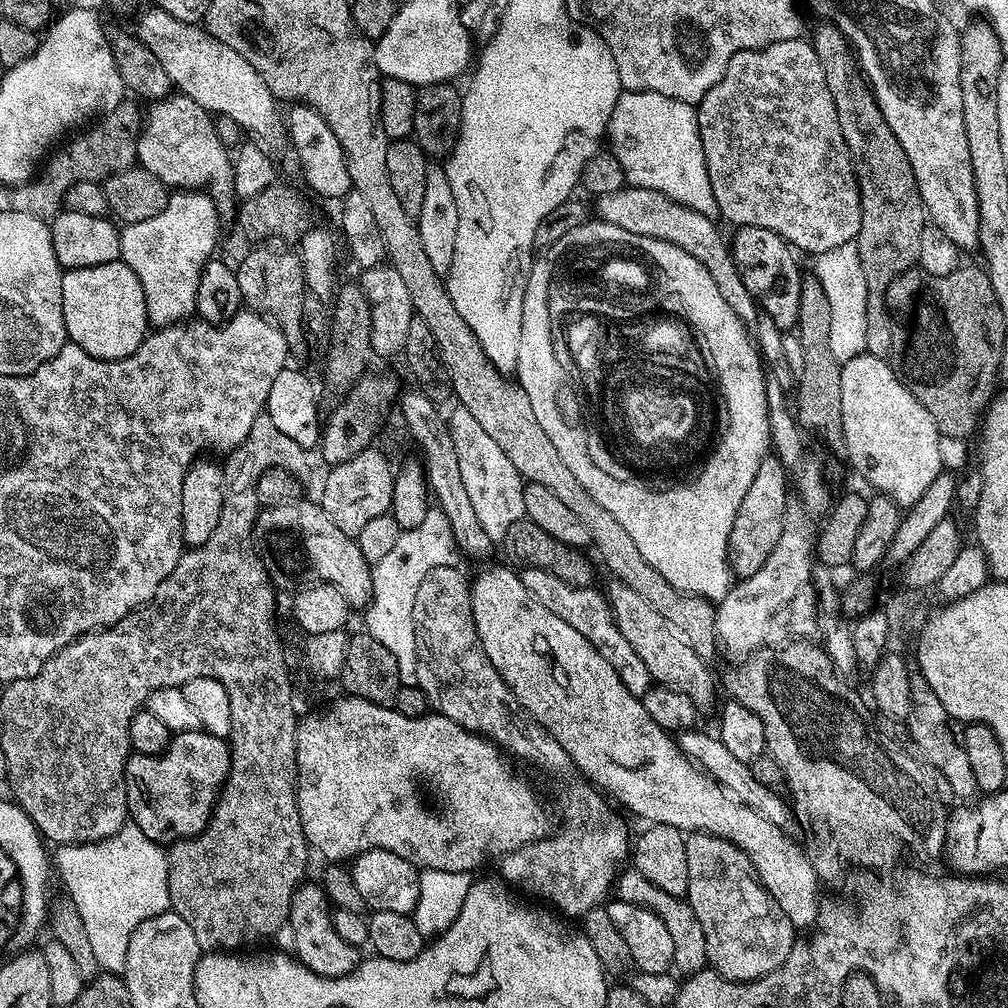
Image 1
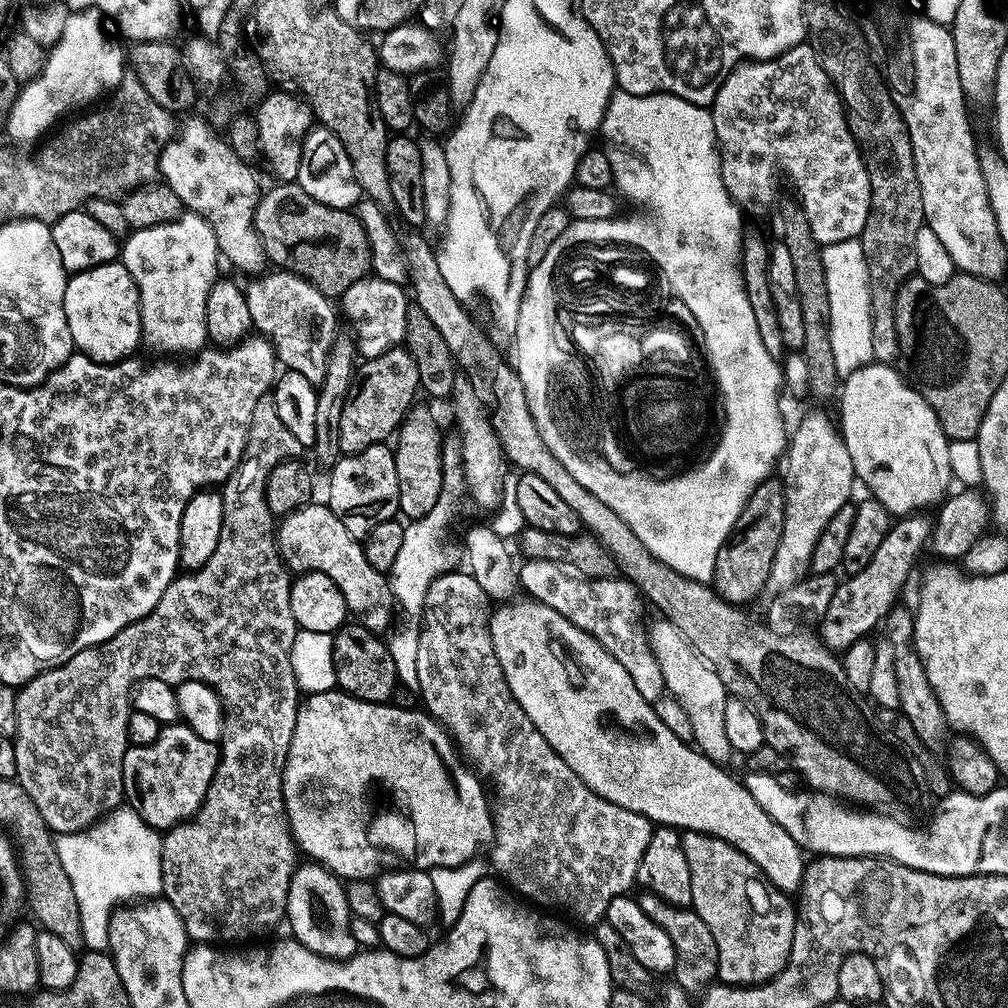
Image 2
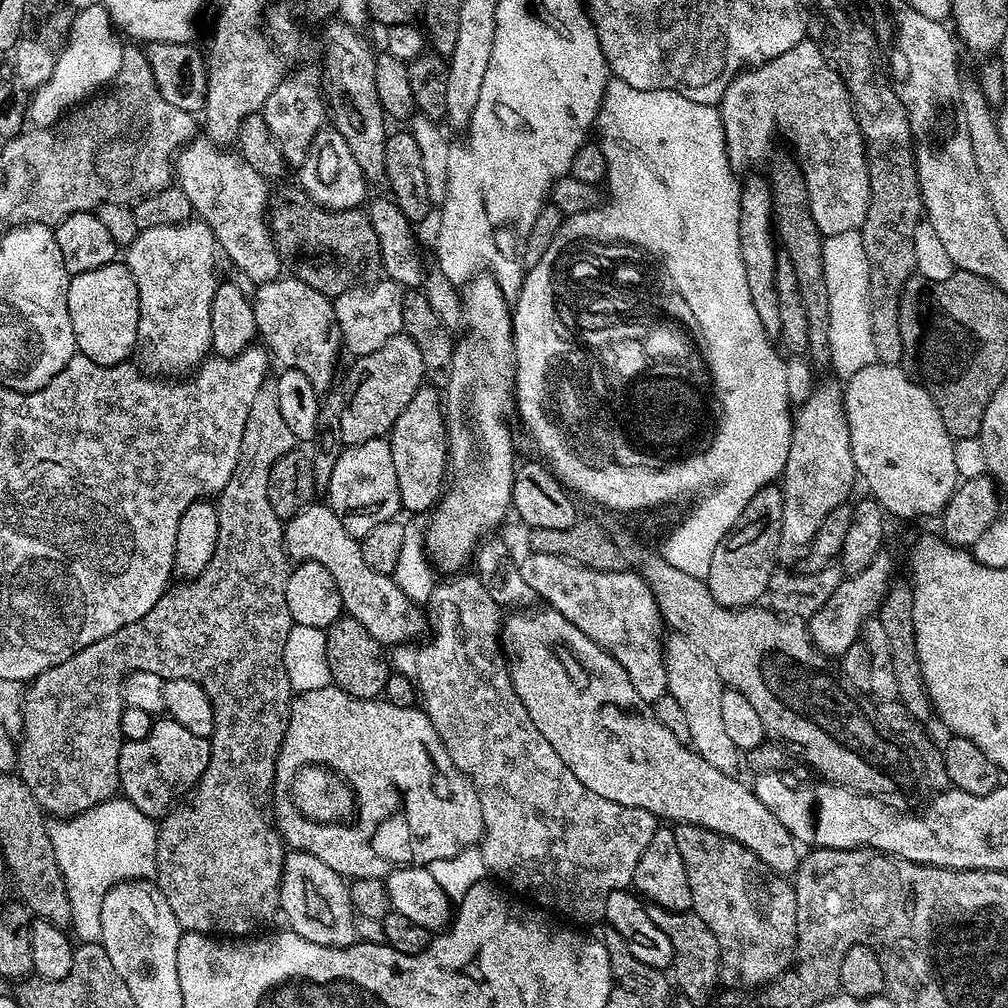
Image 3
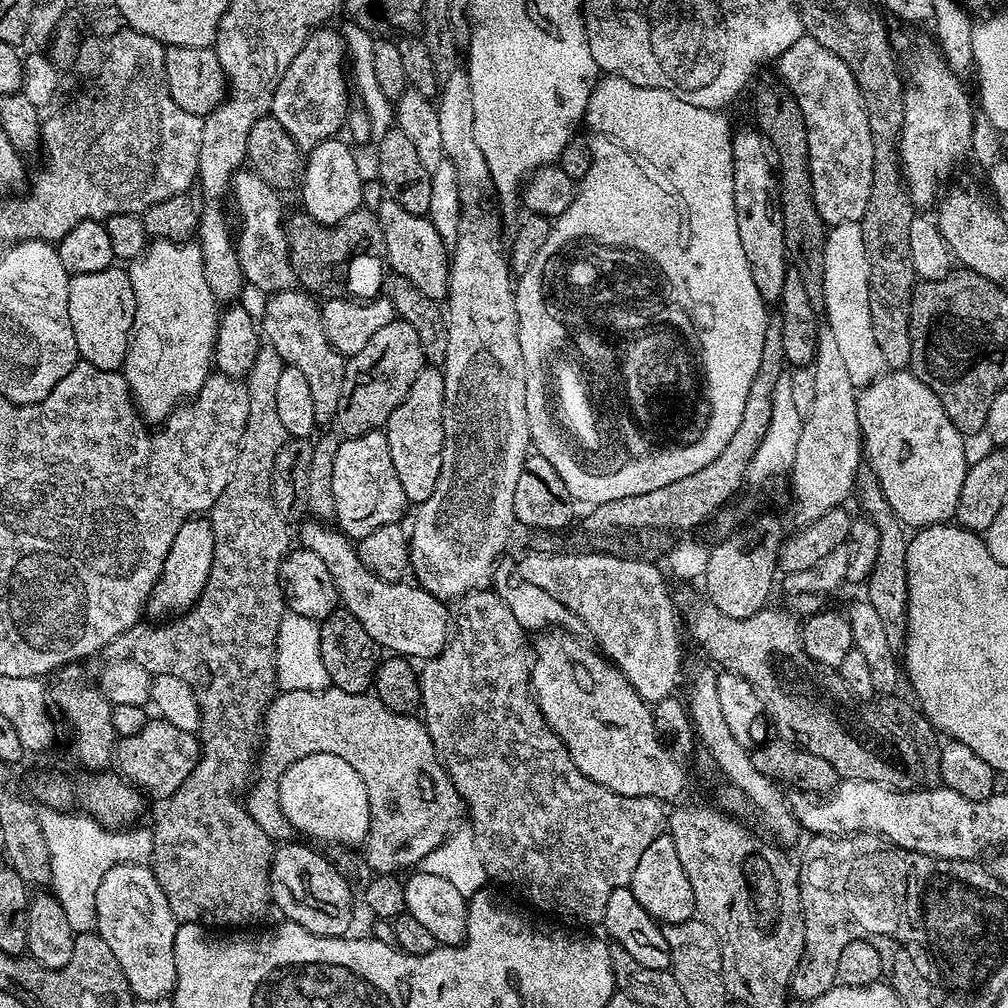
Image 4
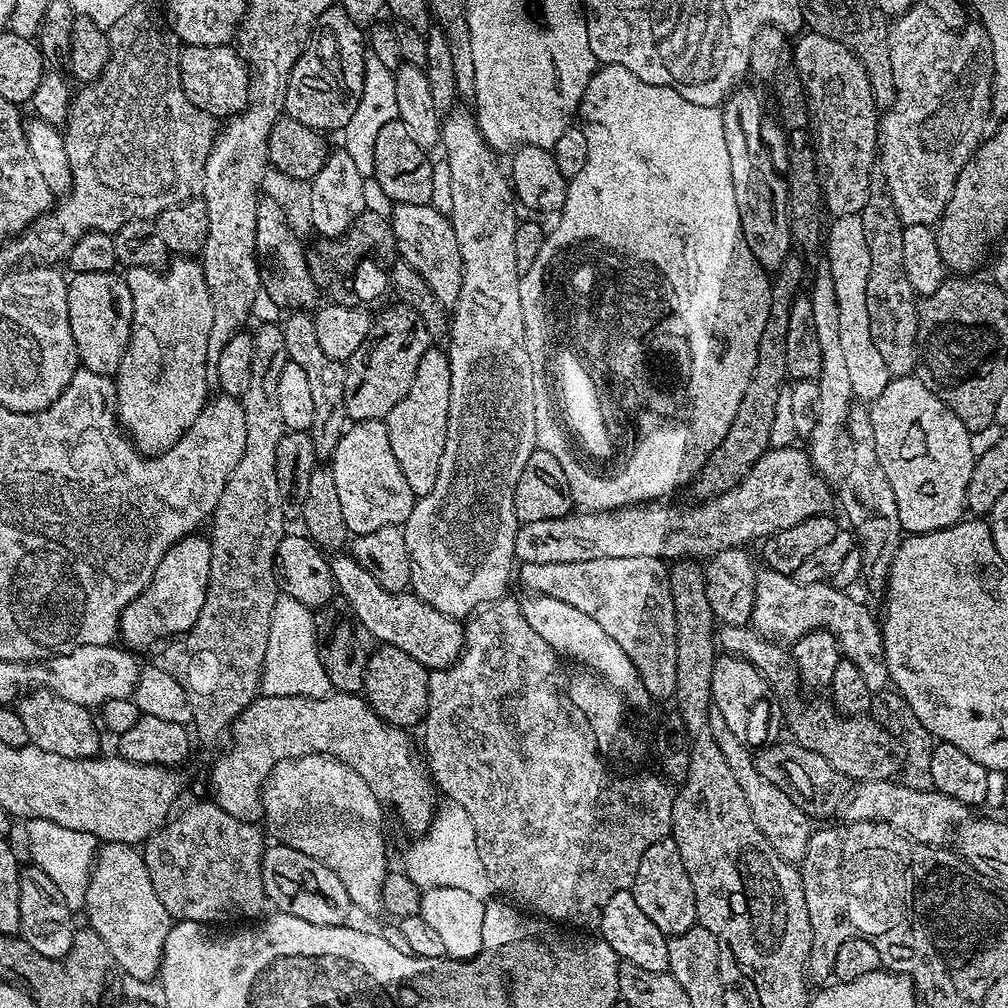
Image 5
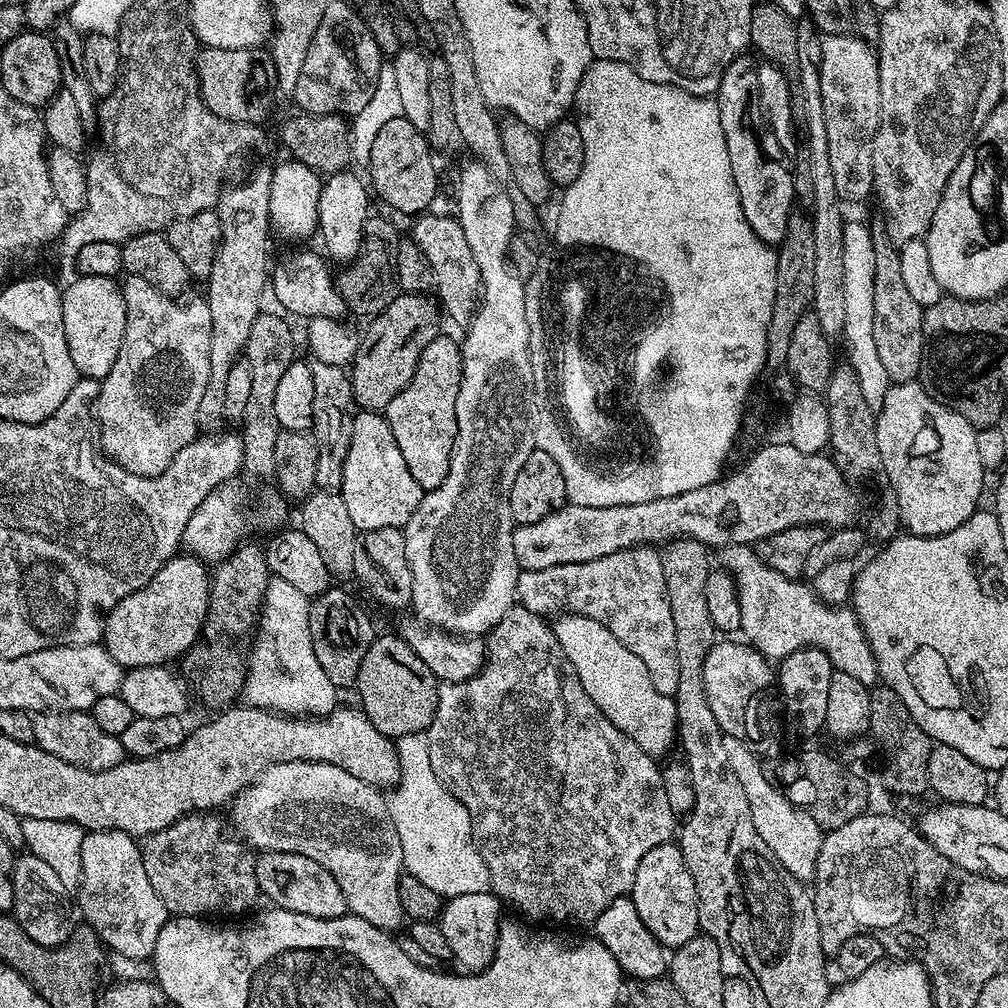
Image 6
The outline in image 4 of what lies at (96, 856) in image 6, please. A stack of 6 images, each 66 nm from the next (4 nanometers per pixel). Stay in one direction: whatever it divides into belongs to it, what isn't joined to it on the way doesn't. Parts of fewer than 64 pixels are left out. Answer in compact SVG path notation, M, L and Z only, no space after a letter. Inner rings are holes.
M147 863L119 864L106 872L106 878L102 878L102 886L98 886L96 895L95 931L100 933L106 946L114 950L114 958L118 958L118 966L122 966L122 974L137 1001L160 1000L163 996L165 999L175 992L174 938L177 927L178 921L170 910L170 902L166 902L166 894L162 894L162 886L158 886Z

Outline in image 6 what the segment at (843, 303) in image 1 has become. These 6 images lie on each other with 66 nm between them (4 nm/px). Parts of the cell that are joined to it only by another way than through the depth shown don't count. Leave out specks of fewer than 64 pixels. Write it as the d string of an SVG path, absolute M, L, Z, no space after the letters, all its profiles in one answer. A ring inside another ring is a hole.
M849 219L842 230L842 294L846 294L846 322L844 323L845 341L852 345L848 348L847 359L856 372L862 394L873 410L878 410L886 398L890 381L878 358L878 346L874 346L874 238L871 227L866 223Z

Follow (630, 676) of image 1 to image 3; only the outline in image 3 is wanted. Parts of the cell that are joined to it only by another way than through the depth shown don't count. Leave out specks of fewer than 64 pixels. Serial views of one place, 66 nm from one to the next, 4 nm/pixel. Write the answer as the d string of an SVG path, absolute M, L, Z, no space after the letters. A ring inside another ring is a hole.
M529 551L527 555L524 561L519 561L518 567L530 590L534 590L547 607L574 622L582 634L605 648L622 665L626 674L630 674L634 690L638 690L644 700L655 702L664 696L668 683L660 636L662 619L655 596L639 572L599 572L554 554Z

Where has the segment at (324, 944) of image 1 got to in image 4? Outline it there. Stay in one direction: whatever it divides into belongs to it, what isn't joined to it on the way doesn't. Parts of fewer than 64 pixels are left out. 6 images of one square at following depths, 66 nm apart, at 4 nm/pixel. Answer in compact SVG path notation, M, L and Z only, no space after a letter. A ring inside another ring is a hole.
M284 842L273 851L270 870L272 904L280 907L285 921L310 930L319 936L346 936L352 928L352 888L344 876L307 843Z

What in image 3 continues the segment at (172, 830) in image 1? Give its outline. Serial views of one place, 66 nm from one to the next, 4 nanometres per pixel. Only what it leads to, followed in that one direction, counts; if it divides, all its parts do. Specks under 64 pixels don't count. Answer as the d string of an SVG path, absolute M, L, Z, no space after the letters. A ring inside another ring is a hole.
M160 718L153 723L146 738L124 741L118 754L118 762L114 765L114 772L115 775L116 772L120 775L123 799L142 810L142 814L164 818L169 815L179 796L187 797L195 789L211 757L211 739L198 738L198 734L190 734L190 730L186 730L186 726L182 726L177 720Z

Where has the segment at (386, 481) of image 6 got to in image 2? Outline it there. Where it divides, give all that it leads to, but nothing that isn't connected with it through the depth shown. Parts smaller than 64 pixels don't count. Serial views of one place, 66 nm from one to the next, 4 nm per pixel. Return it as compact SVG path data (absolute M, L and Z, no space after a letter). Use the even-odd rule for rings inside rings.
M387 443L375 444L361 452L341 455L330 469L326 503L330 511L350 530L353 538L368 535L378 522L393 519L400 511L396 453Z

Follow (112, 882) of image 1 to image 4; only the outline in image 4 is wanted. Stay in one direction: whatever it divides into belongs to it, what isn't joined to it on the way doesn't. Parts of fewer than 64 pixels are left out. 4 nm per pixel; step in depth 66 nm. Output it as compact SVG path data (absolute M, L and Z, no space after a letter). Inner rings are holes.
M41 807L38 811L38 822L42 826L42 838L46 838L46 850L50 850L50 890L56 901L66 910L66 919L70 921L72 931L91 932L96 926L96 895L98 886L102 886L102 878L106 872L119 864L143 864L152 858L152 828L132 826L127 830L113 830L99 824L87 814L75 816L75 811L59 808Z

